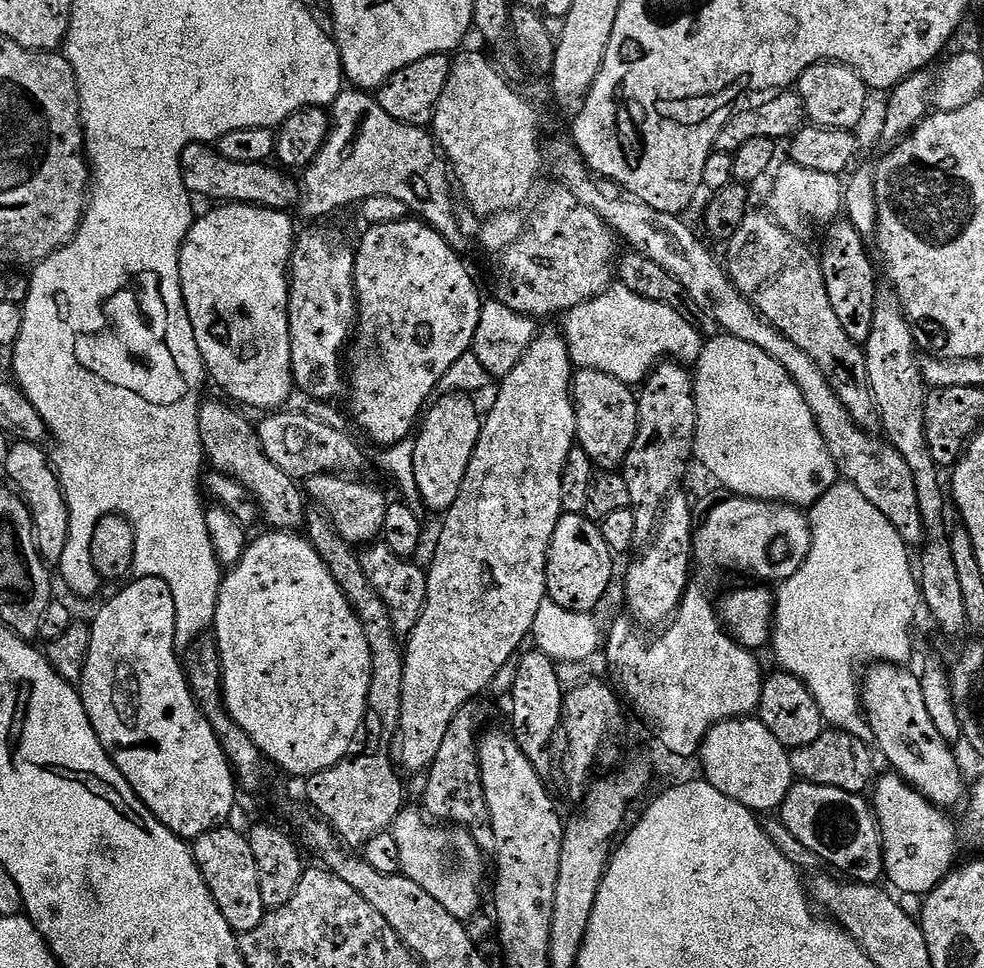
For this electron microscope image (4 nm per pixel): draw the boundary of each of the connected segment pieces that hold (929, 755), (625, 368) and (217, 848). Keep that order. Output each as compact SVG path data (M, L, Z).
M883 662L873 663L869 668L872 669L865 674L864 685L859 685L858 695L874 744L888 759L892 767L889 769L904 783L912 785L933 804L949 806L964 788L960 781L960 768L956 765L955 754L948 749L935 724L920 708L922 706L918 706L915 690L910 686L909 673L903 667Z
M619 282L605 288L592 300L571 308L563 320L562 335L573 365L577 369L593 368L619 380L628 378L635 368L651 369L661 358L695 361L702 347L700 333L678 314L678 310L642 298Z
M220 826L195 837L191 849L200 877L212 895L212 901L220 907L220 913L229 925L242 923L252 908L252 888L254 892L254 873L250 867L245 837Z

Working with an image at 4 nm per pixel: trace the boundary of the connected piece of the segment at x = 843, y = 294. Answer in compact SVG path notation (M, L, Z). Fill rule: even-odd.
M840 218L837 224L828 228L824 236L824 245L818 248L818 259L822 278L826 282L826 294L830 294L830 306L834 306L834 314L838 314L838 322L842 330L855 344L863 346L872 329L872 305L875 303L878 274L872 270L872 262L864 249L865 237L847 219Z

